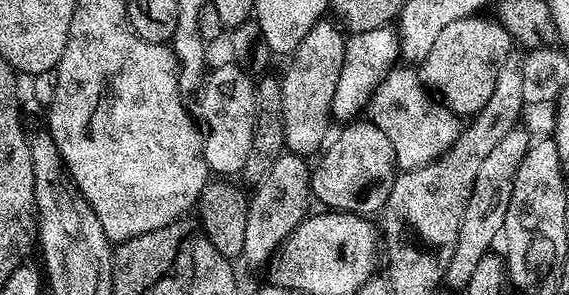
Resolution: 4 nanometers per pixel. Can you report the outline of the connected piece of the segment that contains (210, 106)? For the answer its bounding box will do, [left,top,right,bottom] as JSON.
[200,62,256,178]

